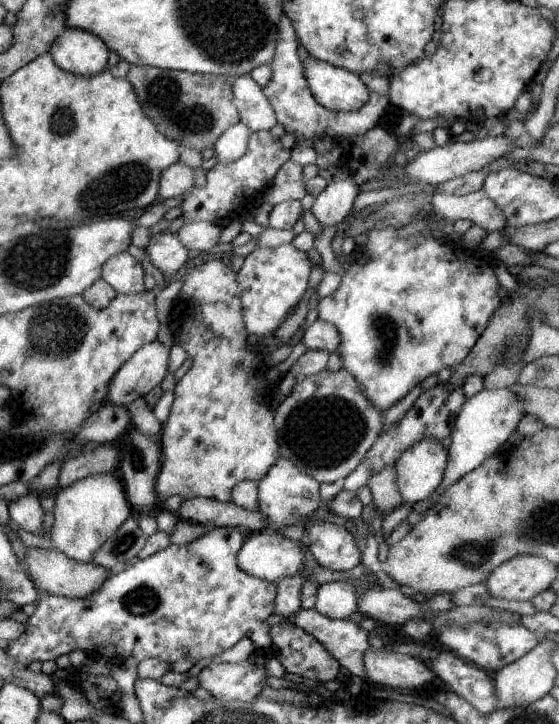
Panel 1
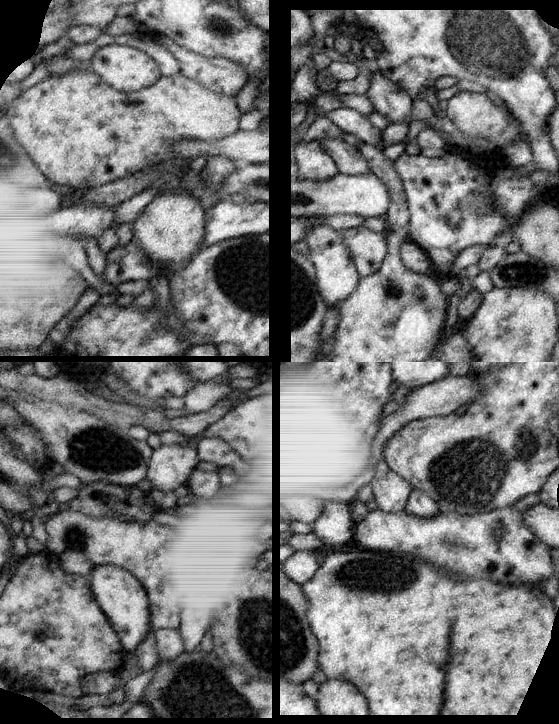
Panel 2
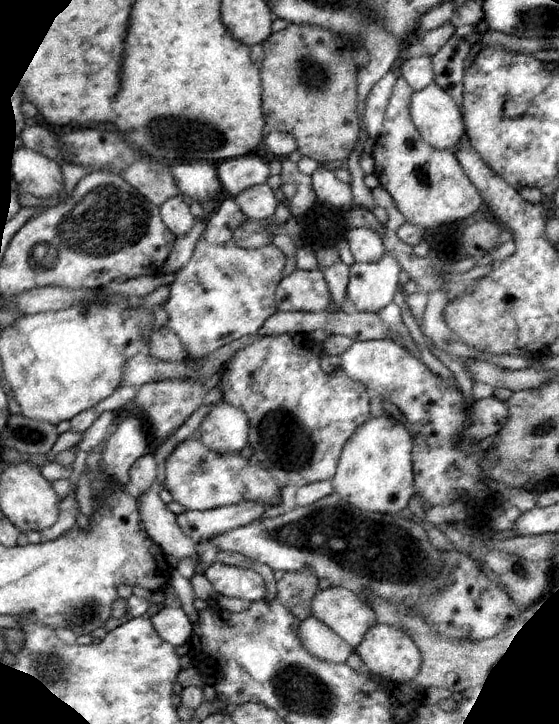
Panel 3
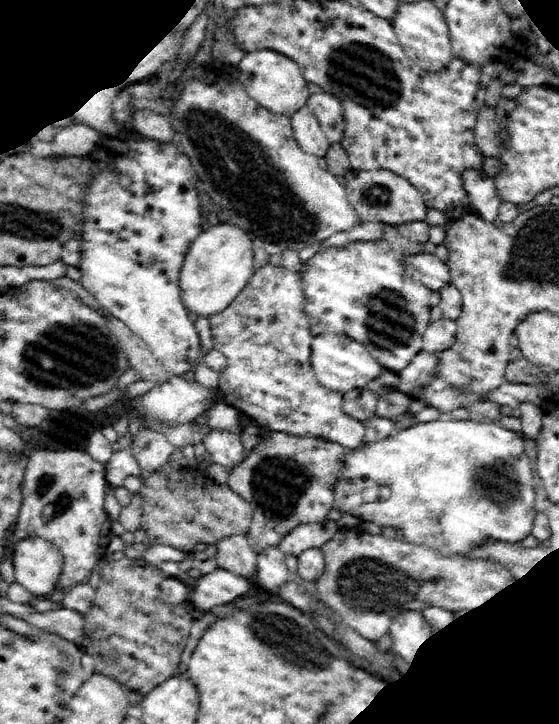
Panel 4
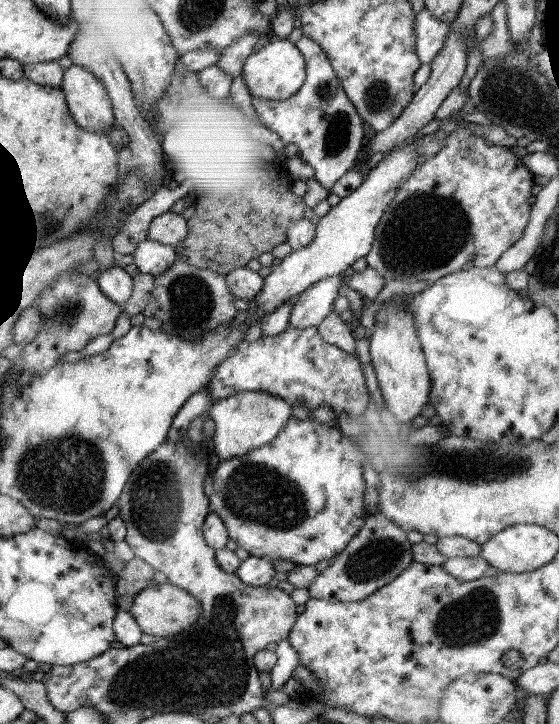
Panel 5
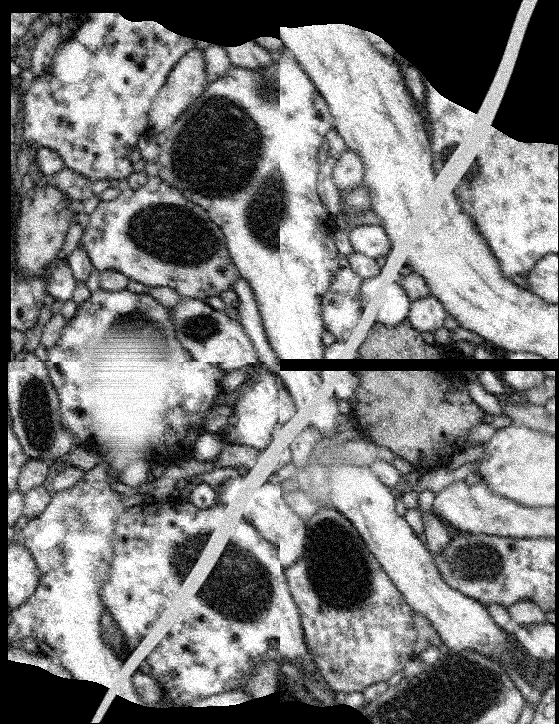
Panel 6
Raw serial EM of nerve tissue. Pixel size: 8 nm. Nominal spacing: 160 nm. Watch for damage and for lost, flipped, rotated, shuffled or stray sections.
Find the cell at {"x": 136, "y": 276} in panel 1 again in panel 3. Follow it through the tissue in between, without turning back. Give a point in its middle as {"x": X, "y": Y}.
{"x": 175, "y": 213}

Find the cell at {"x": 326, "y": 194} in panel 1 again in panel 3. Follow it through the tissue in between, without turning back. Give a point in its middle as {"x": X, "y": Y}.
{"x": 370, "y": 287}

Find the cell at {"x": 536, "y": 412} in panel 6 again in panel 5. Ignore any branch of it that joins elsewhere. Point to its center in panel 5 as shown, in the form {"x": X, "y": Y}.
{"x": 232, "y": 59}

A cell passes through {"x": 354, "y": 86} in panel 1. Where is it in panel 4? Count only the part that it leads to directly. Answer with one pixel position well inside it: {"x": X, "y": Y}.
{"x": 38, "y": 565}

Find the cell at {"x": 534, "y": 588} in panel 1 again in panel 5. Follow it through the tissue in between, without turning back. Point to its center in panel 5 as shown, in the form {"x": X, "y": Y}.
{"x": 520, "y": 548}

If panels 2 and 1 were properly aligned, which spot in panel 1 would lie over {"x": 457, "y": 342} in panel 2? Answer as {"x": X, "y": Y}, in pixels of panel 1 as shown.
{"x": 139, "y": 457}

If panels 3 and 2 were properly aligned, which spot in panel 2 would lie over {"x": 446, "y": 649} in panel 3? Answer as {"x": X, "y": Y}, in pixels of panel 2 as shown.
{"x": 77, "y": 85}

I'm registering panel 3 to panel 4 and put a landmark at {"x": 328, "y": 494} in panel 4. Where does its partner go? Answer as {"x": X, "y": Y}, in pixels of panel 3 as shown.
{"x": 184, "y": 285}

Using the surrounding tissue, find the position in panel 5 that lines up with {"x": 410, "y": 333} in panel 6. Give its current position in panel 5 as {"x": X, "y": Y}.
{"x": 190, "y": 234}

